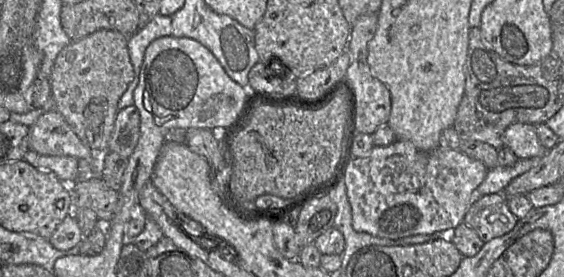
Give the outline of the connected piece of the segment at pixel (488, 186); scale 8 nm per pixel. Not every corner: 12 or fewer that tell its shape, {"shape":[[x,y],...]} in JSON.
{"shape":[[541,157],[518,159],[510,167],[488,169],[473,199],[502,193],[517,177],[537,166]]}

